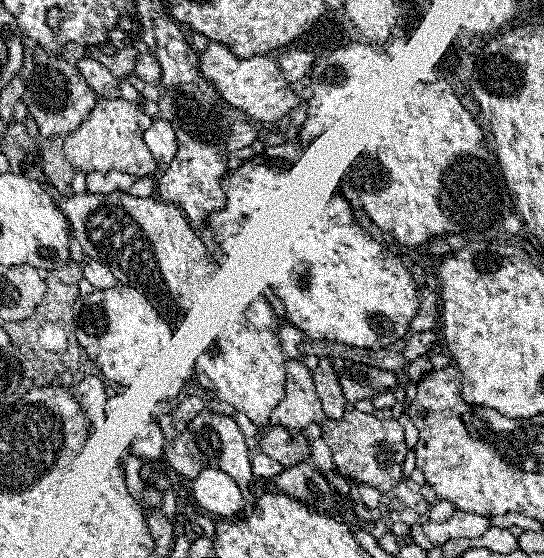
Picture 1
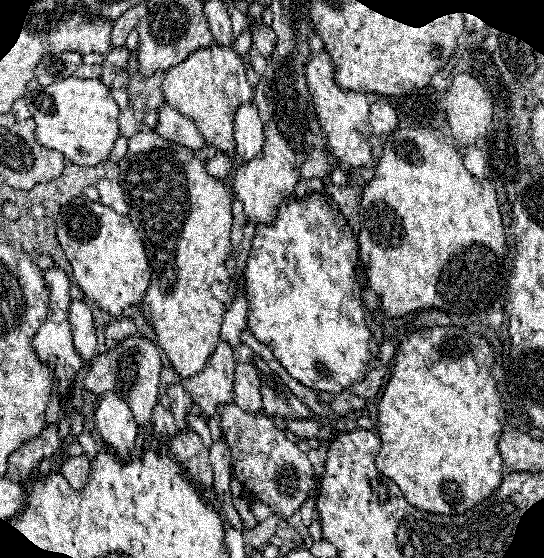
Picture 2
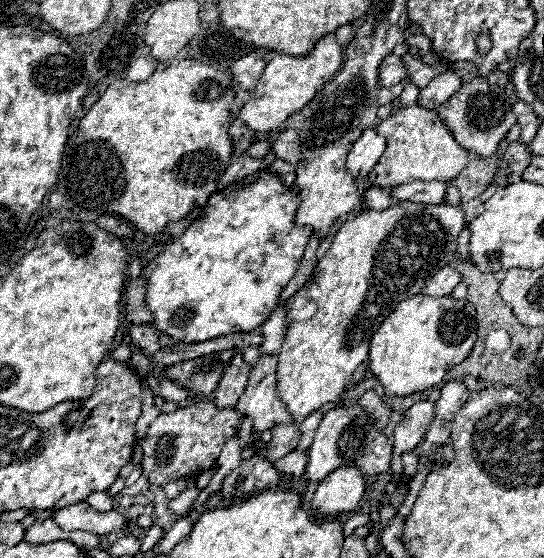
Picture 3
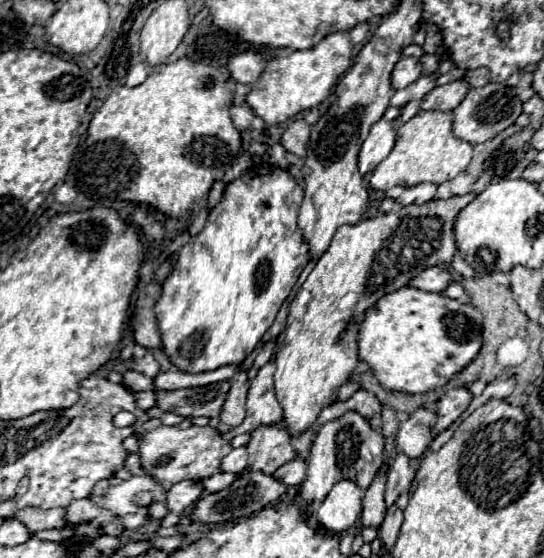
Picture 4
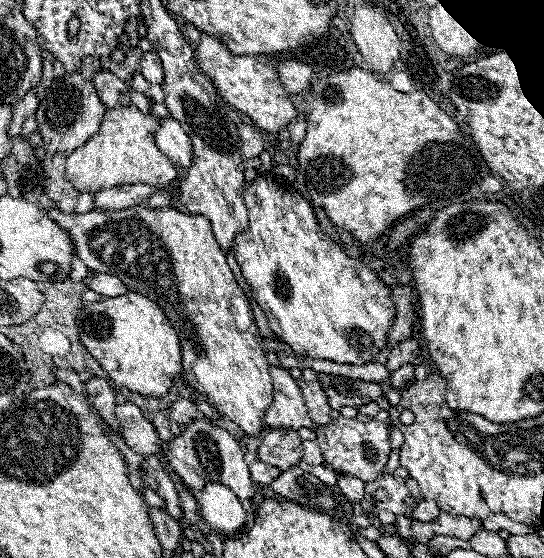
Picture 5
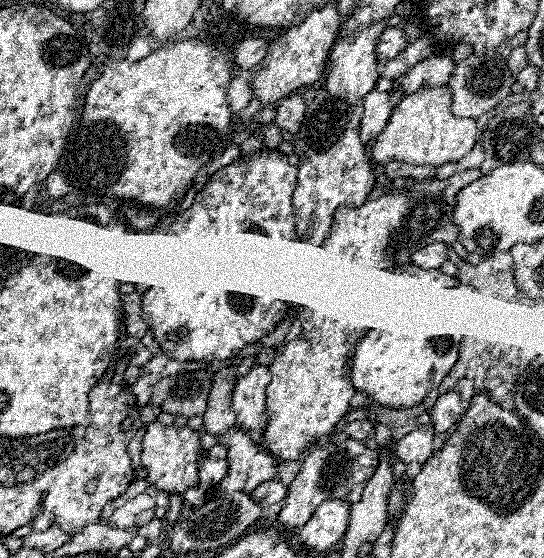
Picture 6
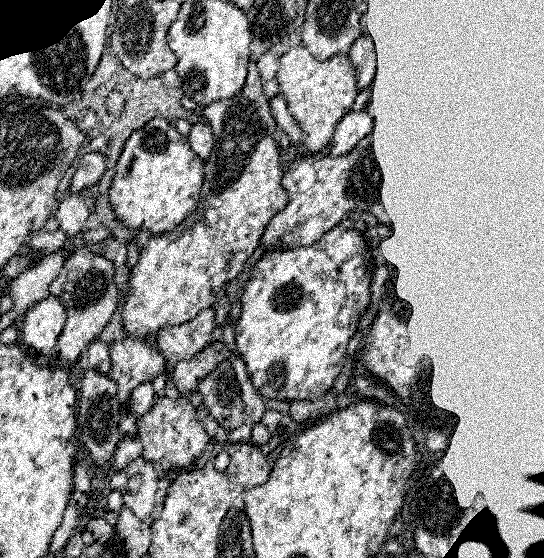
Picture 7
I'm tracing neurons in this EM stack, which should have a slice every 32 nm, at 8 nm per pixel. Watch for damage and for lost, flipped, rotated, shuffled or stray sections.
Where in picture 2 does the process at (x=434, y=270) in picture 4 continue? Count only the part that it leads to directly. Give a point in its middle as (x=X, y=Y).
(x=111, y=192)

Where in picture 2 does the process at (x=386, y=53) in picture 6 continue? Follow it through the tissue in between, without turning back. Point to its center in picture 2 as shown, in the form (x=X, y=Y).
(x=264, y=40)

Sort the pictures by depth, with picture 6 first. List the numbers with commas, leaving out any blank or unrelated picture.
6, 7, 4, 5, 1, 3, 2

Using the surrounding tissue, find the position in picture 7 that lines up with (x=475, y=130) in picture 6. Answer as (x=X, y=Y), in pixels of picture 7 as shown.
(x=293, y=47)

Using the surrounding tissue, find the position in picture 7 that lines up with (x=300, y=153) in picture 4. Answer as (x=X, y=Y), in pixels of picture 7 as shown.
(x=373, y=210)

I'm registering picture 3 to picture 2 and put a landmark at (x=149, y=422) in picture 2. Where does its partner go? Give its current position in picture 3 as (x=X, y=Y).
(x=309, y=470)

